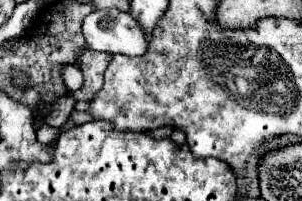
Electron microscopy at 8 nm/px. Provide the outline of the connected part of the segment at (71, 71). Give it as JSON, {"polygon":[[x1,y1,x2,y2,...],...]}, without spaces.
{"polygon":[[67,67,67,69,63,71,63,77,65,77,65,85,67,85,67,89,69,89,71,93,81,89,83,79,81,79,81,71,79,71,77,67]]}

